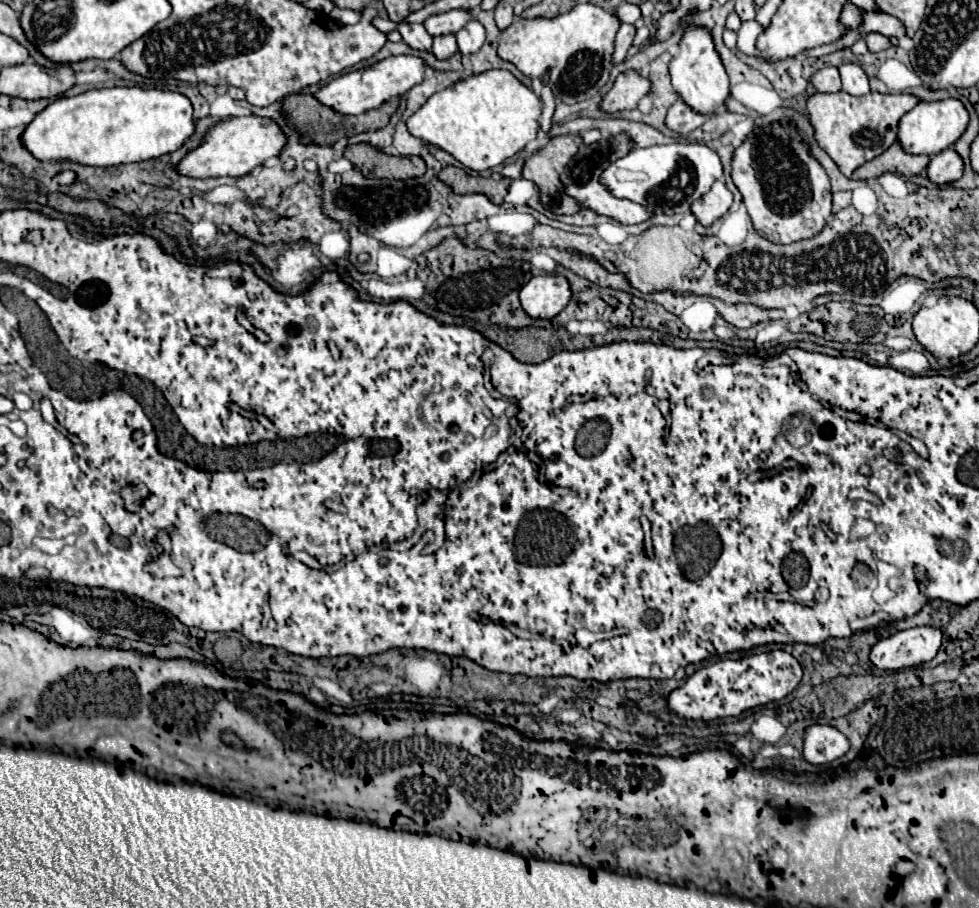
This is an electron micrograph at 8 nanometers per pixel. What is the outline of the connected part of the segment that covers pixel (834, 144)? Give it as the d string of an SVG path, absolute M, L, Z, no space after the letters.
M816 92L806 102L810 124L814 126L814 138L818 146L836 162L844 176L852 176L856 168L880 156L896 142L898 120L918 104L918 98L910 94L880 94L870 92L866 96L850 96L846 92L822 94Z

